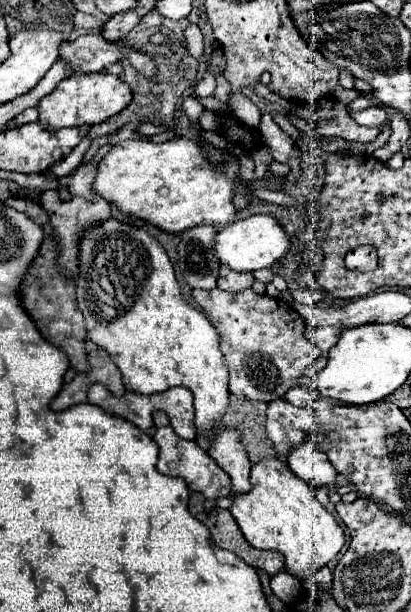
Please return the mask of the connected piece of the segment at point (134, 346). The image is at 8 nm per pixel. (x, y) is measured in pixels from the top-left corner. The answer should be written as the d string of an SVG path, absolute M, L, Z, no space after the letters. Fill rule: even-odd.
M109 218L93 226L81 240L79 278L77 278L77 304L85 316L87 338L103 348L111 362L121 370L123 386L137 394L157 394L173 386L185 386L195 396L195 430L197 436L207 436L209 430L223 418L229 406L227 390L227 362L219 348L217 330L201 310L189 306L175 280L173 266L163 246L147 234L145 228Z

